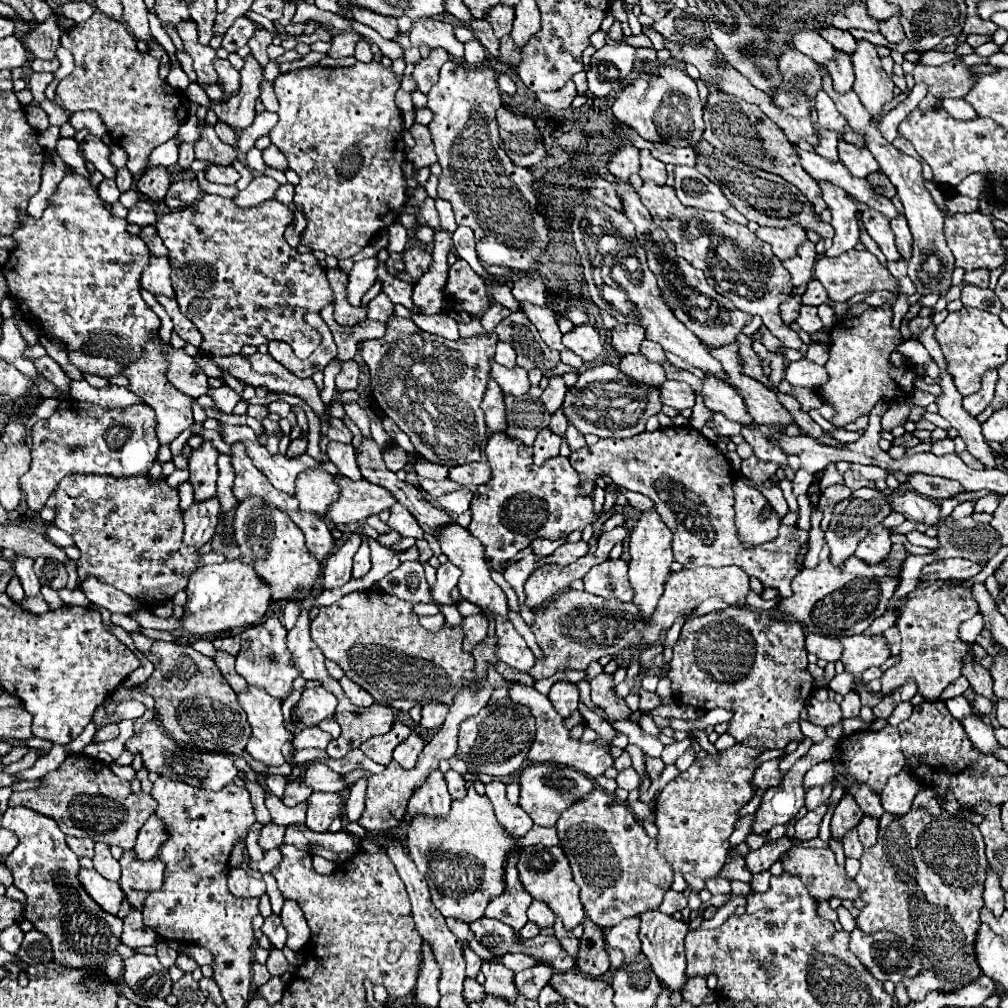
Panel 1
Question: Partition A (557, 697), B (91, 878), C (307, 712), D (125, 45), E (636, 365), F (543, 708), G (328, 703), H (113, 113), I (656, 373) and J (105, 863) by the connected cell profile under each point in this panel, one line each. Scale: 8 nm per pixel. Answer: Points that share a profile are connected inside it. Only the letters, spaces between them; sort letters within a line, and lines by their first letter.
A
B
C G
D H
E I
F
J

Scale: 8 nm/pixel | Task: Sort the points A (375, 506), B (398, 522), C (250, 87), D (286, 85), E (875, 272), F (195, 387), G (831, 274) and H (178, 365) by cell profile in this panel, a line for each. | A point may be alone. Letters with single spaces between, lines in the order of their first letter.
A
B
C
D
E G
F H

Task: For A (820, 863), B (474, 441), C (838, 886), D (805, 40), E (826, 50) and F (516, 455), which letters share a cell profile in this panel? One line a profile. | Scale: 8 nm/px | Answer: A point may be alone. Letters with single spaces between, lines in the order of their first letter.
A C
B
D E
F

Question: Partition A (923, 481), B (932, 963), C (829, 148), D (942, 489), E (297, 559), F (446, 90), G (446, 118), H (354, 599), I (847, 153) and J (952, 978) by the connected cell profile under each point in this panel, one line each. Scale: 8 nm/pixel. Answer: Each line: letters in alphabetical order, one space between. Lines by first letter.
A D
B J
C
E
F G
H
I

